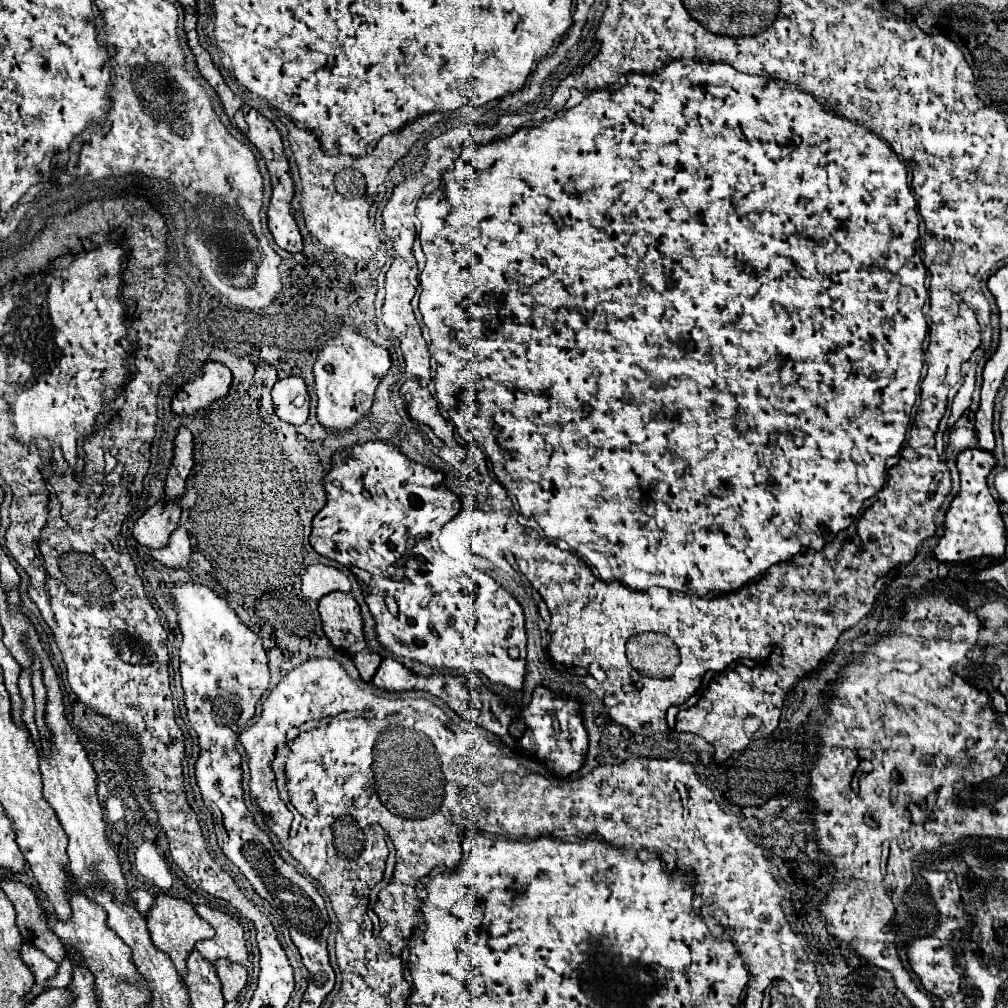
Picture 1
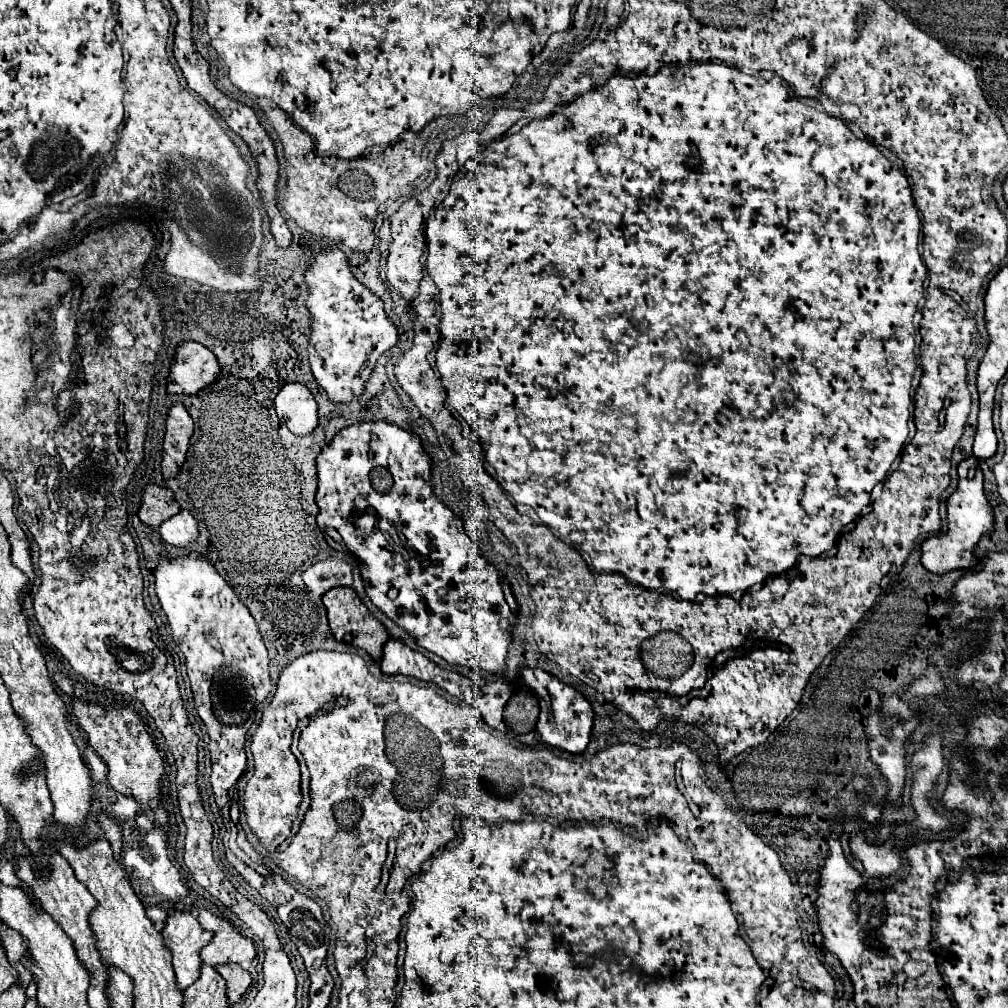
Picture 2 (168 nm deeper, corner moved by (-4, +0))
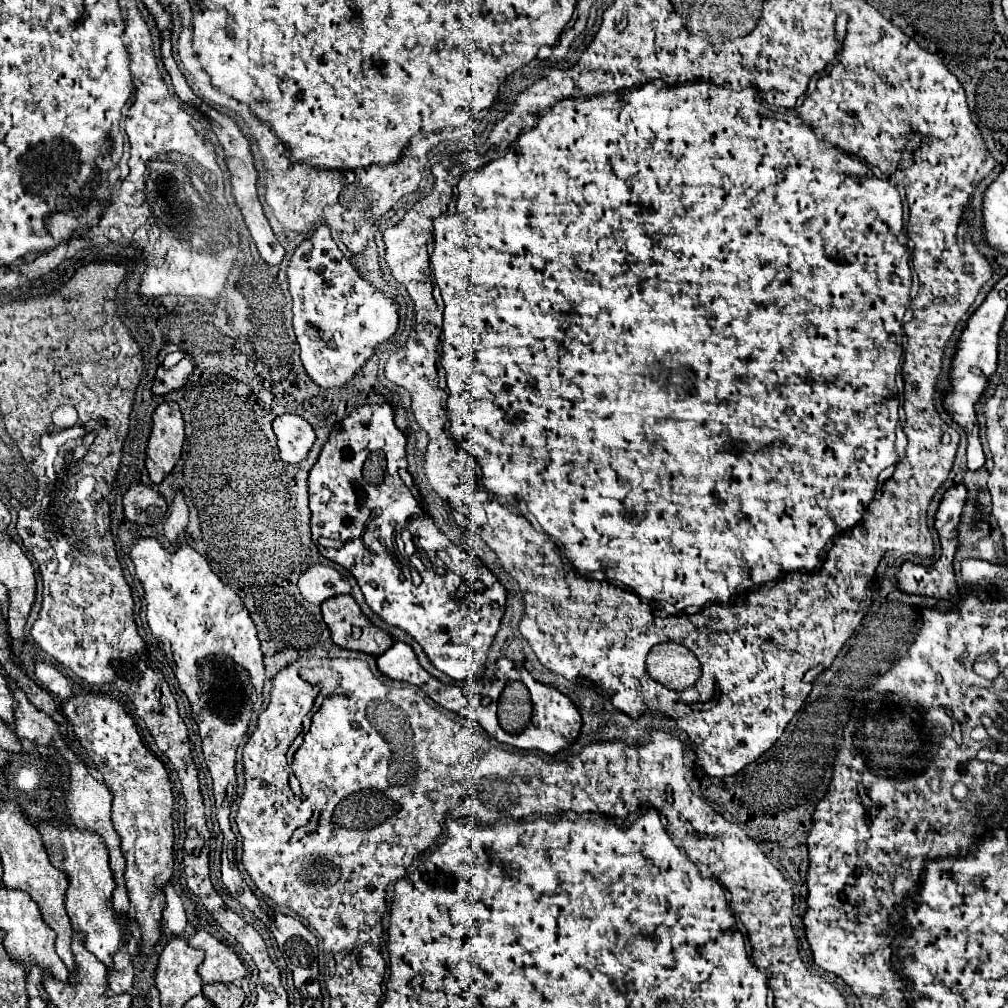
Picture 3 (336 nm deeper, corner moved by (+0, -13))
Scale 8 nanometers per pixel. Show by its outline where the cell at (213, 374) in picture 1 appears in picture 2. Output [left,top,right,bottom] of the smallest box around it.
[167,342,221,396]

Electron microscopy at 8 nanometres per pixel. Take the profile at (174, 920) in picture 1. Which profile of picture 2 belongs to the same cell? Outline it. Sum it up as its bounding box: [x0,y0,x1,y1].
[161,910,213,990]

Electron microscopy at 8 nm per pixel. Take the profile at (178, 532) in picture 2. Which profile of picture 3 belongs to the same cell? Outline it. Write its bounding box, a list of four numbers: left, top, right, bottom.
[165,491,189,543]

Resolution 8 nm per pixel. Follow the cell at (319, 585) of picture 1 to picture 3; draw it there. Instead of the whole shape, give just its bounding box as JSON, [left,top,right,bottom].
[297,565,351,605]

